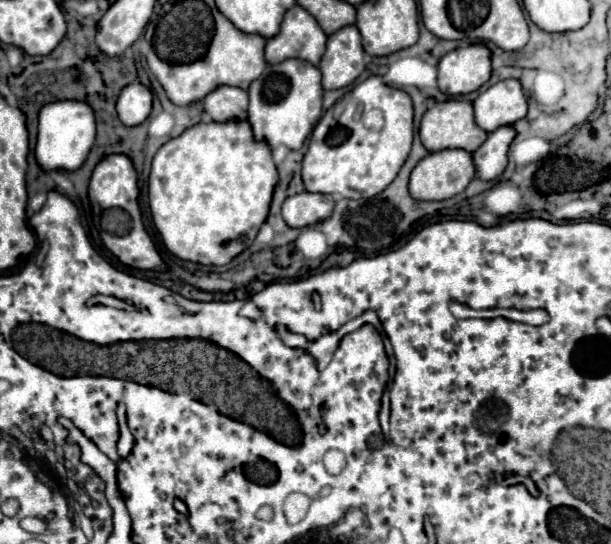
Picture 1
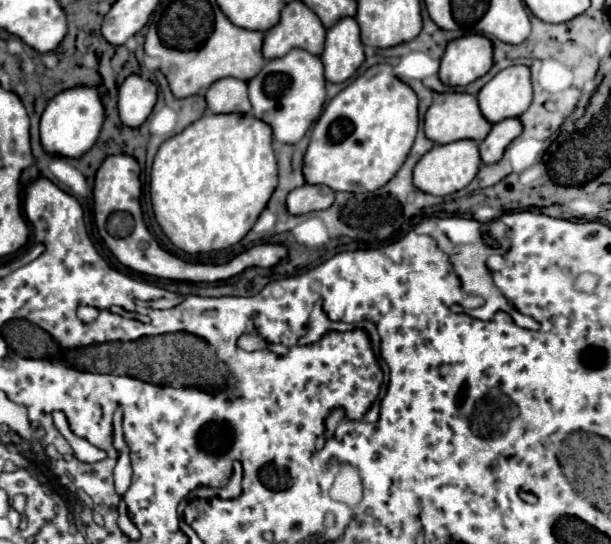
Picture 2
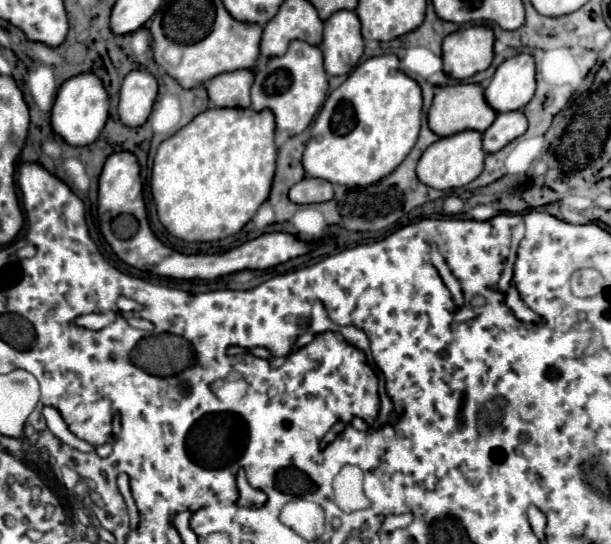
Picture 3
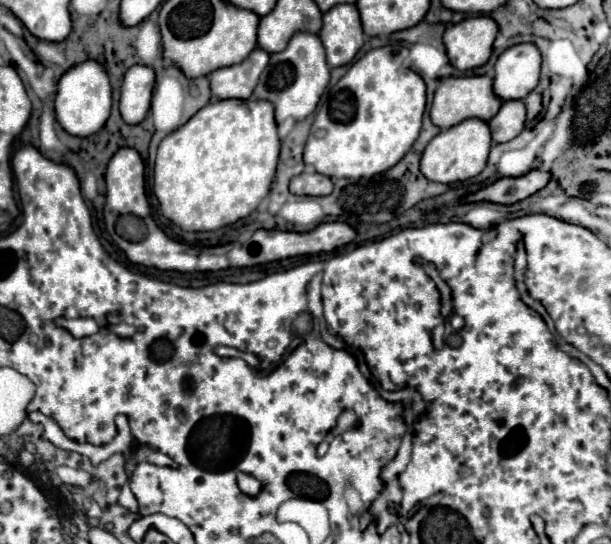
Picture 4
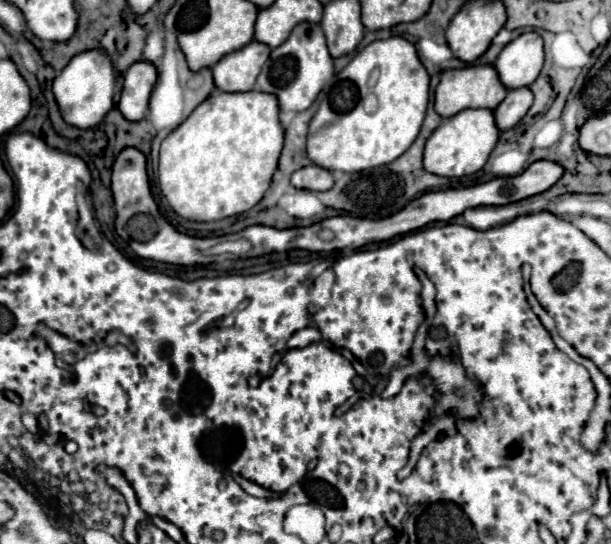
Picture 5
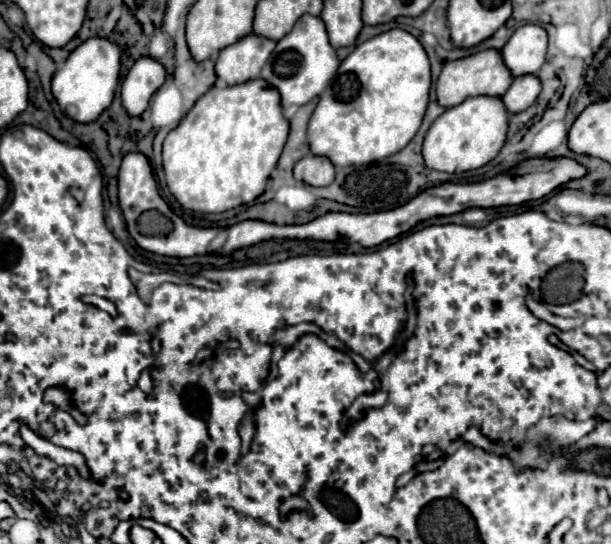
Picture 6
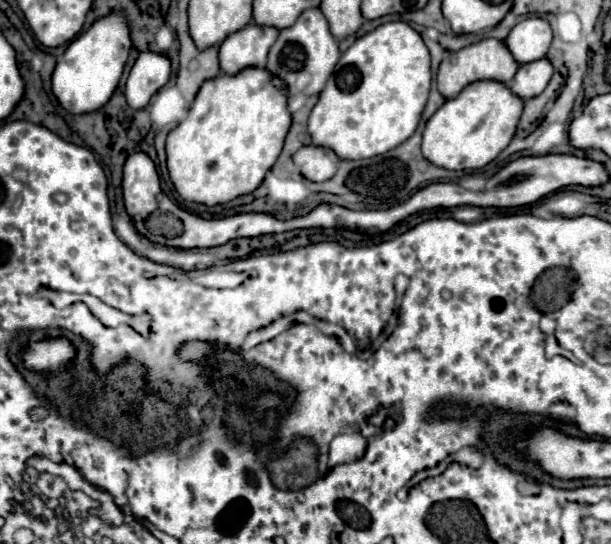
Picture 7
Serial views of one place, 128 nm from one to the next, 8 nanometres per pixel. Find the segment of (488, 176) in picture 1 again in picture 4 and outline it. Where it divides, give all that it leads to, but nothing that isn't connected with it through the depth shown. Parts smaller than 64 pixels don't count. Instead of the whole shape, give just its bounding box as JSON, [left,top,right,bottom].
[488,100,526,142]

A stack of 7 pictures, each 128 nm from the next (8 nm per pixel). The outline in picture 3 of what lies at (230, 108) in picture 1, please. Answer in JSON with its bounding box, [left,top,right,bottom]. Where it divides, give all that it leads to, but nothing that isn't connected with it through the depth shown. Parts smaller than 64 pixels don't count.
[206,70,256,108]

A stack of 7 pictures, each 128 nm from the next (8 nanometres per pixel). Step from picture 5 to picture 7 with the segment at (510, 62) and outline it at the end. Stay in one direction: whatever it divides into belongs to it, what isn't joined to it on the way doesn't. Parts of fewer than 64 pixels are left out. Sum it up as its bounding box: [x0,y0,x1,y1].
[504,16,552,64]

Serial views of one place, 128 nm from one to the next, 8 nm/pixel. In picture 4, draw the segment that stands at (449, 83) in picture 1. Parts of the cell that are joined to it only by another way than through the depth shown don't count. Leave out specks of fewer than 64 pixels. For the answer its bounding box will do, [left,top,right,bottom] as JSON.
[444,16,498,70]

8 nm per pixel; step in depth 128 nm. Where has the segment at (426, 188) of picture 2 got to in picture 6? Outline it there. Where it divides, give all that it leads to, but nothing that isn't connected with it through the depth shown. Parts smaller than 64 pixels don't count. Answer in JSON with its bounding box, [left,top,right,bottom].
[422,96,508,172]

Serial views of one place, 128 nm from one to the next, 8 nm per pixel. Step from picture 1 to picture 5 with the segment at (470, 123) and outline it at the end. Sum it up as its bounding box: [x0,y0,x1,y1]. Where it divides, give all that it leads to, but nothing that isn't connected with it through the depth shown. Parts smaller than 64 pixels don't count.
[434,64,508,118]

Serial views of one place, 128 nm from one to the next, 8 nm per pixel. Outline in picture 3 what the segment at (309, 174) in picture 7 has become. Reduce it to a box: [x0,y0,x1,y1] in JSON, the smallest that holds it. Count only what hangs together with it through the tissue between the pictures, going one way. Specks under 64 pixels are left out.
[290,176,334,204]

